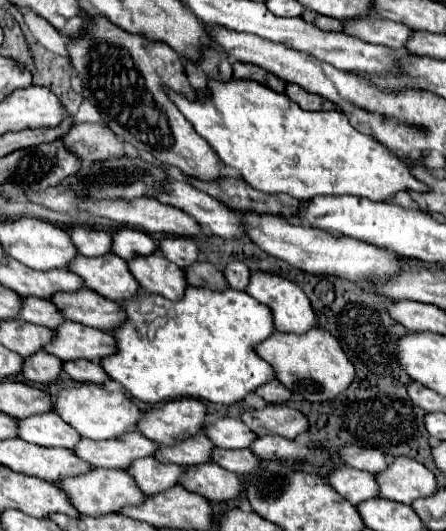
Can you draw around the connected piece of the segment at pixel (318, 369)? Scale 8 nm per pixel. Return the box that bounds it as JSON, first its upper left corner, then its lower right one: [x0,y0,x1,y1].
[255,328,353,402]

